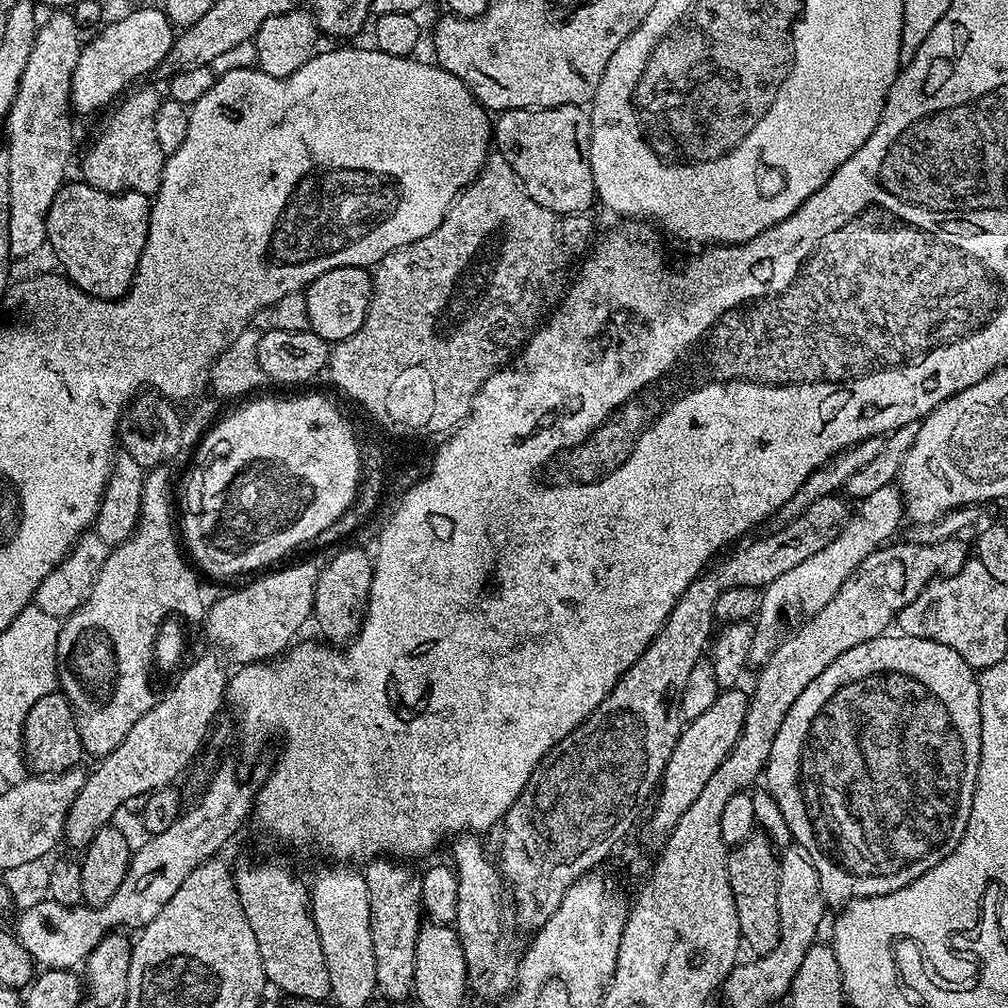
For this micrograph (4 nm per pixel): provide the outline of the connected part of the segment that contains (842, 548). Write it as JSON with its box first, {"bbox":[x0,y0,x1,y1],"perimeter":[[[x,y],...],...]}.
{"bbox":[748,483,905,666],"perimeter":[[[897,483],[887,484],[882,486],[877,492],[870,494],[870,496],[862,500],[857,505],[857,512],[849,517],[847,524],[841,532],[828,544],[824,546],[822,550],[816,552],[813,556],[806,558],[804,562],[798,564],[796,568],[789,570],[785,574],[782,574],[779,578],[776,578],[774,582],[767,585],[763,589],[763,600],[761,610],[755,619],[756,633],[754,634],[753,645],[750,648],[750,654],[748,655],[748,661],[751,665],[761,666],[768,660],[773,649],[779,644],[780,633],[778,629],[782,626],[782,618],[798,618],[797,620],[813,616],[822,610],[826,606],[827,602],[830,602],[831,598],[841,589],[842,583],[853,573],[860,562],[864,561],[871,553],[876,552],[876,549],[886,544],[893,536],[902,520],[905,517],[904,511],[904,497],[900,492],[899,485]]]}

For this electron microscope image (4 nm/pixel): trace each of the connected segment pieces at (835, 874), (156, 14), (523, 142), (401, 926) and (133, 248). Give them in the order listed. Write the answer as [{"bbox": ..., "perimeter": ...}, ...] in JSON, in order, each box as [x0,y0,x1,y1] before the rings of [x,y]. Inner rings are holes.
[{"bbox":[762,634,982,906],"perimeter":[[[885,634],[870,642],[862,642],[862,646],[854,646],[854,650],[846,650],[842,658],[834,658],[834,662],[830,662],[830,666],[826,666],[826,670],[822,670],[822,674],[818,674],[818,678],[814,678],[814,682],[810,682],[802,694],[798,694],[774,738],[768,767],[762,773],[763,779],[768,779],[767,791],[771,792],[782,810],[793,841],[808,855],[814,870],[818,870],[820,889],[829,905],[843,906],[853,900],[863,900],[865,896],[881,896],[902,890],[902,886],[914,882],[926,874],[926,870],[946,859],[956,849],[958,842],[962,842],[962,834],[966,834],[966,826],[970,822],[982,750],[980,682],[977,673],[968,665],[966,658],[958,654],[958,650],[950,650],[950,646],[942,646],[942,642],[903,634],[892,635]]]},{"bbox":[71,7,178,112],"perimeter":[[[163,7],[136,8],[113,24],[105,23],[95,33],[92,41],[80,50],[78,64],[72,75],[71,107],[80,112],[92,112],[103,104],[108,104],[127,84],[135,82],[147,72],[155,73],[162,58],[170,54],[170,48],[178,32]]]},{"bbox":[494,104,597,216],"perimeter":[[[575,104],[554,106],[553,108],[515,108],[499,113],[494,120],[494,148],[499,155],[518,174],[524,183],[526,194],[546,206],[546,210],[560,216],[575,212],[588,212],[591,204],[597,203],[594,186],[594,170],[590,170],[590,142],[592,141],[592,117],[583,107]]]},{"bbox":[363,858,422,1000],"perimeter":[[[377,858],[367,861],[366,867],[363,869],[364,881],[366,882],[366,890],[370,898],[370,939],[374,941],[374,974],[376,975],[376,990],[382,997],[388,1000],[404,1000],[413,995],[414,992],[414,954],[416,953],[416,943],[418,942],[418,934],[422,923],[422,876],[418,871],[412,869],[413,865],[408,862],[401,862],[396,858]]]},{"bbox":[46,182,150,300],"perimeter":[[[83,182],[65,183],[46,218],[47,247],[52,247],[63,275],[95,300],[116,300],[132,286],[146,246],[150,197],[137,192],[107,192]]]}]

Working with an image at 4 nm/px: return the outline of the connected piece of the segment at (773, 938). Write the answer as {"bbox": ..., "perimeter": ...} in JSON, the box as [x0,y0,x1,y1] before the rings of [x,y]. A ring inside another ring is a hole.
{"bbox":[728,834,779,956],"perimeter":[[[764,834],[747,836],[728,853],[730,890],[734,894],[734,906],[738,910],[741,941],[756,956],[770,954],[779,942],[778,856],[768,837]]]}

